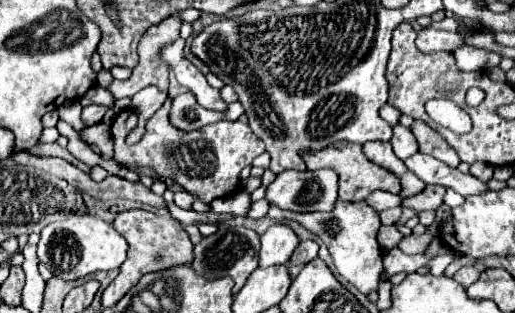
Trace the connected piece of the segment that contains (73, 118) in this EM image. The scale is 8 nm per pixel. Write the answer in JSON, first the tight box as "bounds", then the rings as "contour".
{"bounds":[58,100,86,132],"contour":[[[78,100],[62,104],[58,108],[58,115],[61,120],[69,123],[78,132],[82,132],[86,128],[86,124],[82,122],[82,106]]]}

